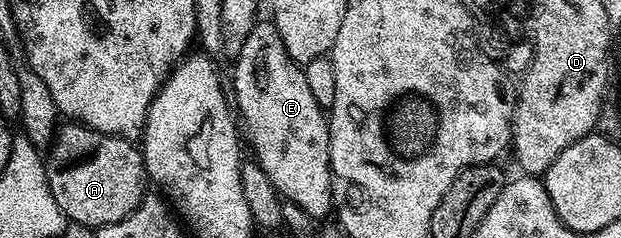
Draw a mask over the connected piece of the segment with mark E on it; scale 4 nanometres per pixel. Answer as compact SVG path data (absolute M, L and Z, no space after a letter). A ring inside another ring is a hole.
M262 19L252 27L252 35L244 39L244 47L240 47L233 65L232 97L233 100L234 97L238 100L236 113L244 126L245 136L246 133L250 136L250 145L254 148L253 160L264 169L264 175L268 175L279 197L302 208L313 219L328 216L330 208L334 205L334 185L336 186L335 178L330 171L328 113L323 105L316 103L316 98L312 96L312 90L308 87L305 68L288 55L284 39L280 39L280 31L276 31L273 20Z

